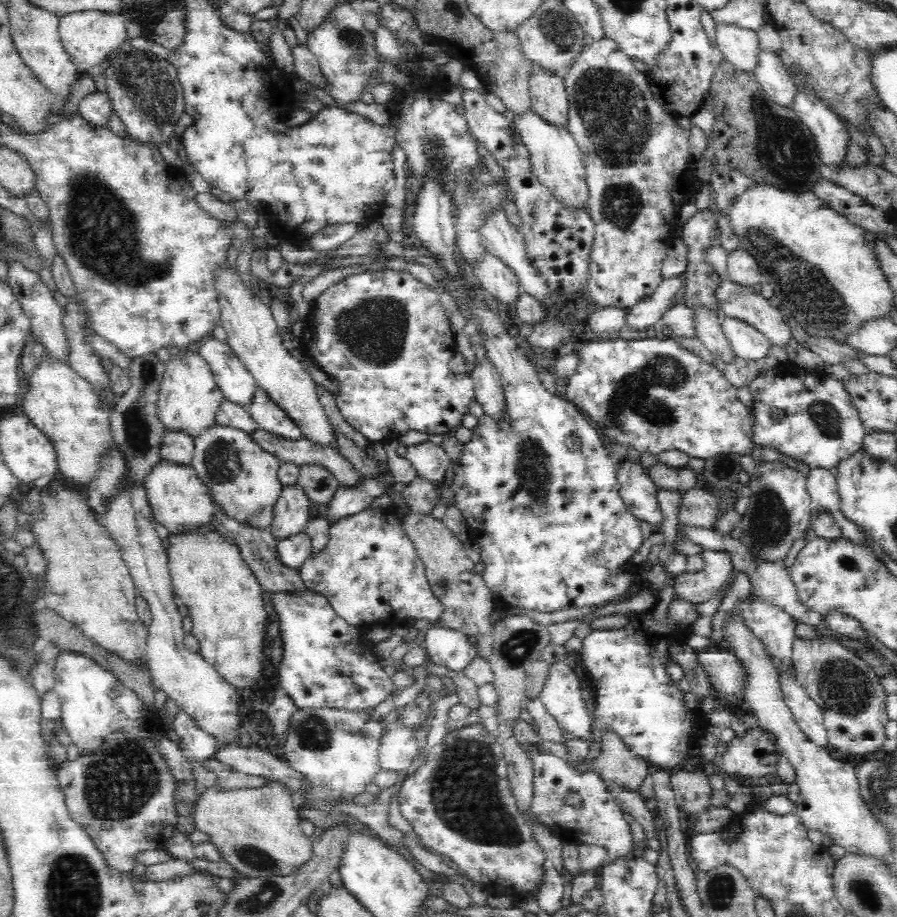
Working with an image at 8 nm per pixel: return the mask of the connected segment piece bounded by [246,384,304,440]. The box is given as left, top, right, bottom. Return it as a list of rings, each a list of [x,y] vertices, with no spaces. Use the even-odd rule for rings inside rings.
[[[255,384],[254,392],[250,394],[250,402],[246,406],[252,418],[260,428],[269,433],[277,434],[284,438],[298,440],[304,436],[297,421],[290,418],[281,405],[276,404],[269,393]]]

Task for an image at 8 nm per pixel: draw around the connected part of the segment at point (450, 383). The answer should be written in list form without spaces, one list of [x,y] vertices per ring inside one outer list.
[[[366,270],[334,281],[333,286],[316,298],[305,321],[299,355],[310,355],[318,361],[322,371],[340,381],[341,391],[336,397],[338,408],[368,442],[384,443],[410,429],[445,436],[461,425],[475,396],[471,377],[450,367],[455,356],[455,340],[449,321],[439,296],[407,271]]]

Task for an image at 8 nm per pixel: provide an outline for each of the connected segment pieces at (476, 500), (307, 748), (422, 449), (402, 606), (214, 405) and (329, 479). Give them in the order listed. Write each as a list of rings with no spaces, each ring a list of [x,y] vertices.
[[[502,333],[499,337],[494,335],[484,344],[492,363],[496,364],[498,372],[502,375],[504,404],[494,416],[485,414],[479,418],[469,443],[463,445],[460,460],[452,464],[455,473],[451,488],[455,494],[455,504],[469,527],[469,543],[478,546],[480,562],[485,566],[483,579],[491,590],[494,600],[507,607],[528,608],[536,612],[558,612],[568,608],[598,608],[606,604],[622,604],[628,600],[638,600],[638,596],[646,596],[646,592],[650,592],[650,596],[658,596],[659,588],[654,588],[650,582],[642,583],[642,567],[631,561],[632,556],[638,552],[644,540],[652,536],[654,530],[647,526],[645,520],[630,513],[624,505],[619,493],[616,464],[602,444],[600,429],[577,405],[569,402],[562,392],[551,394],[544,388],[537,375],[538,368],[533,368],[523,351],[516,349],[515,341],[506,333]]]
[[[334,706],[300,708],[290,716],[284,740],[284,759],[319,791],[340,796],[364,793],[368,783],[381,771],[379,749],[391,726],[376,720],[366,711],[338,709]]]
[[[426,440],[407,446],[406,450],[406,458],[414,465],[417,474],[433,480],[437,486],[440,486],[446,470],[451,465],[450,459],[441,445]]]
[[[393,504],[384,509],[376,506],[350,517],[331,518],[326,544],[302,563],[299,573],[304,581],[305,590],[322,593],[338,616],[355,627],[381,625],[397,628],[419,618],[434,621],[436,616],[440,616],[440,605],[432,594],[425,575],[425,566],[407,535],[398,506]]]
[[[191,346],[181,349],[178,356],[163,362],[165,372],[162,376],[159,396],[161,421],[168,431],[181,428],[192,436],[202,434],[208,426],[215,423],[216,411],[225,399],[222,389],[217,385],[210,365],[200,357]]]
[[[307,461],[299,467],[297,483],[309,493],[311,503],[329,503],[341,484],[334,473],[317,461]]]

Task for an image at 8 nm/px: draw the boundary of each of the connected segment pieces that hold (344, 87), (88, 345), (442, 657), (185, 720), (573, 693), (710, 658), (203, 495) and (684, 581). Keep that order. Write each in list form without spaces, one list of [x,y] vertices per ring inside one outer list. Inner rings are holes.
[[[337,3],[326,12],[319,26],[307,33],[308,50],[316,57],[322,74],[331,82],[331,96],[340,103],[359,100],[359,93],[367,84],[373,70],[380,68],[374,49],[375,36],[363,25],[363,14],[353,4]]]
[[[74,288],[72,293],[64,296],[68,298],[68,302],[66,302],[66,306],[60,306],[60,321],[62,321],[62,330],[66,337],[67,363],[80,378],[94,389],[98,403],[102,405],[102,411],[109,416],[109,412],[113,411],[115,407],[114,402],[116,402],[118,394],[113,391],[109,374],[102,366],[102,354],[93,347],[90,311],[82,301],[82,294],[78,293],[78,289]]]
[[[432,626],[425,632],[424,647],[428,658],[434,663],[460,671],[462,666],[470,662],[470,658],[474,658],[476,652],[466,638],[460,632]]]
[[[180,709],[174,714],[171,728],[180,737],[181,750],[188,760],[207,761],[211,759],[222,745],[216,736],[200,729],[196,719]]]
[[[563,661],[549,664],[549,672],[546,676],[539,700],[545,706],[545,710],[550,714],[550,717],[556,720],[556,723],[567,736],[573,735],[578,739],[592,742],[591,723],[593,718],[585,710],[580,685],[580,679],[574,674],[572,665],[567,665]]]
[[[710,646],[706,650],[698,652],[698,658],[709,674],[711,686],[722,692],[722,696],[726,696],[726,693],[742,692],[744,671],[734,655]]]
[[[161,457],[150,466],[142,485],[148,494],[153,513],[165,530],[178,528],[179,525],[206,524],[213,520],[215,502],[212,493],[191,464],[180,464]]]
[[[700,550],[704,559],[702,570],[682,573],[675,577],[675,593],[686,600],[706,602],[736,572],[733,570],[733,554],[729,550]]]

